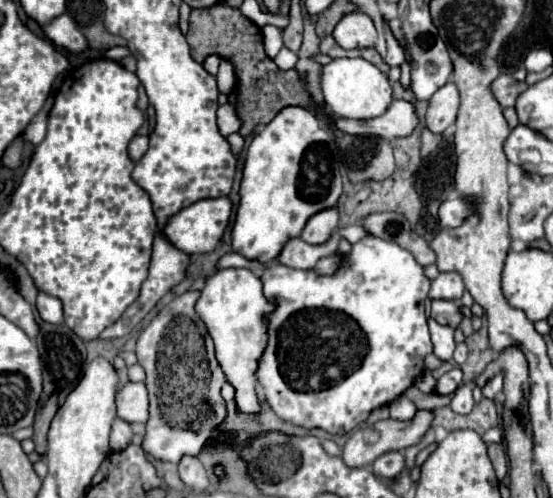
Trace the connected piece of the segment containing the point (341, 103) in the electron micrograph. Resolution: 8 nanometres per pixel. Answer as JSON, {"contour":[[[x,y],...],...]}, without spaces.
{"contour":[[[333,59],[329,65],[323,67],[321,89],[323,89],[327,109],[333,115],[345,119],[379,117],[393,101],[393,89],[387,75],[365,59]]]}

